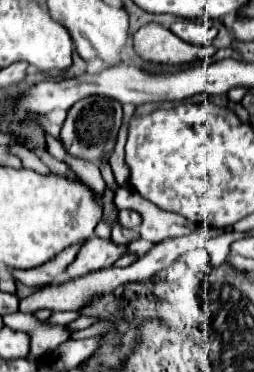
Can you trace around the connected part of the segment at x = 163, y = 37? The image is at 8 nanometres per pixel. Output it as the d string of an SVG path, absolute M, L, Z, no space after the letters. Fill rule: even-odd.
M146 23L132 39L138 57L156 65L186 65L198 59L196 45L178 39L170 29L158 23Z

